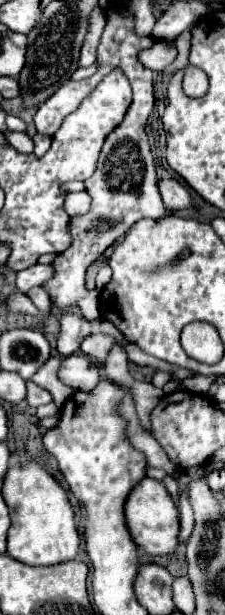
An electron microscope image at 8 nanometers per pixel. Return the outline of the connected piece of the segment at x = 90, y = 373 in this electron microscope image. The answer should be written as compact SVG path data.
M68 356L62 358L58 378L70 386L72 390L84 390L90 392L94 384L98 384L98 366L88 360L86 356Z

